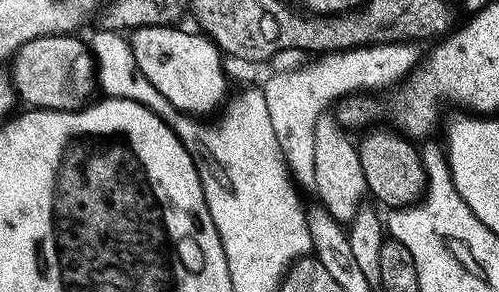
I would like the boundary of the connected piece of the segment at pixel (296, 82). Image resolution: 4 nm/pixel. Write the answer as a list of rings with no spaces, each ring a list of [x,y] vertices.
[[[385,41],[383,45],[361,45],[355,49],[343,49],[341,53],[324,53],[317,58],[315,65],[306,65],[303,69],[294,69],[291,73],[278,73],[270,77],[266,85],[261,86],[264,103],[268,107],[268,115],[272,119],[272,131],[276,131],[276,139],[285,142],[286,125],[306,125],[312,127],[319,117],[327,112],[330,104],[341,102],[357,91],[374,91],[381,85],[390,85],[393,81],[401,82],[414,72],[420,61],[419,46],[413,41]]]

